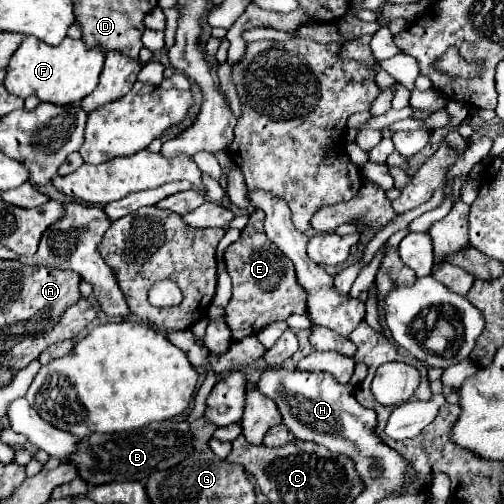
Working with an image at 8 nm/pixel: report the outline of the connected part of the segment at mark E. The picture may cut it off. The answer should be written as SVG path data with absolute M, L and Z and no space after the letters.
M254 209L240 239L226 249L224 263L232 277L232 299L224 307L224 319L232 331L232 339L238 341L256 335L272 321L306 311L304 289L296 281L292 261L264 233L264 211Z

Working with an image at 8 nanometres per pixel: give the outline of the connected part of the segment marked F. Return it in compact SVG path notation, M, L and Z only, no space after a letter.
M26 37L8 63L4 87L8 89L8 93L24 99L36 95L40 101L68 105L82 101L94 91L102 71L102 63L104 51L100 47L88 47L84 41L66 37L58 47L50 47L36 37Z

